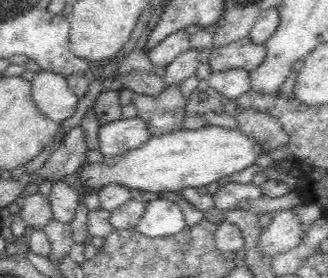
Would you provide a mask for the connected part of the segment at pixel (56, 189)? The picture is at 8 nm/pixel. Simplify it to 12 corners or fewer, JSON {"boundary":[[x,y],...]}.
{"boundary":[[72,177],[54,179],[53,221],[70,224],[82,190]]}

